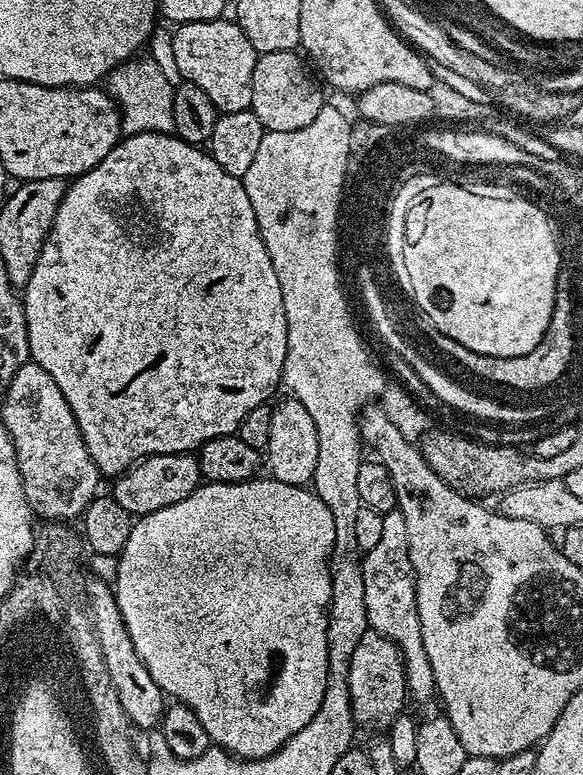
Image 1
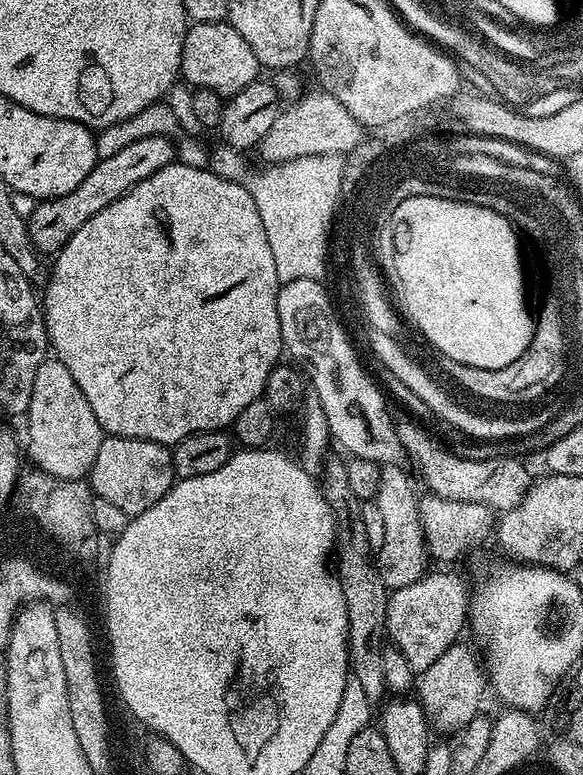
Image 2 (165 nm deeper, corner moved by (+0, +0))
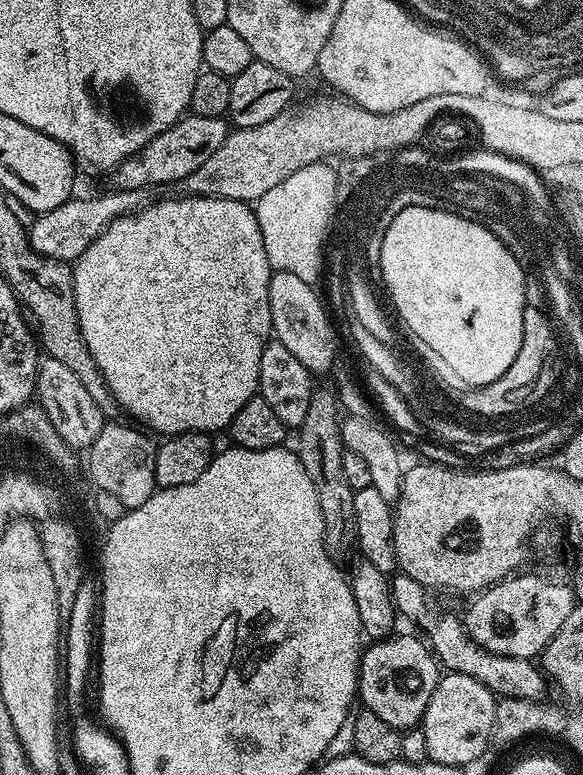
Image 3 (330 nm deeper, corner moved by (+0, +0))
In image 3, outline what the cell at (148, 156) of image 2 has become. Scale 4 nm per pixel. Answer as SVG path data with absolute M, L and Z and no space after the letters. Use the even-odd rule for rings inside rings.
M185 115L174 126L162 130L162 134L155 136L145 148L116 165L115 187L121 192L140 192L155 184L179 185L190 174L194 174L194 170L198 170L198 166L202 166L202 162L206 162L206 158L210 158L218 146L222 146L229 131L229 125L221 118Z

